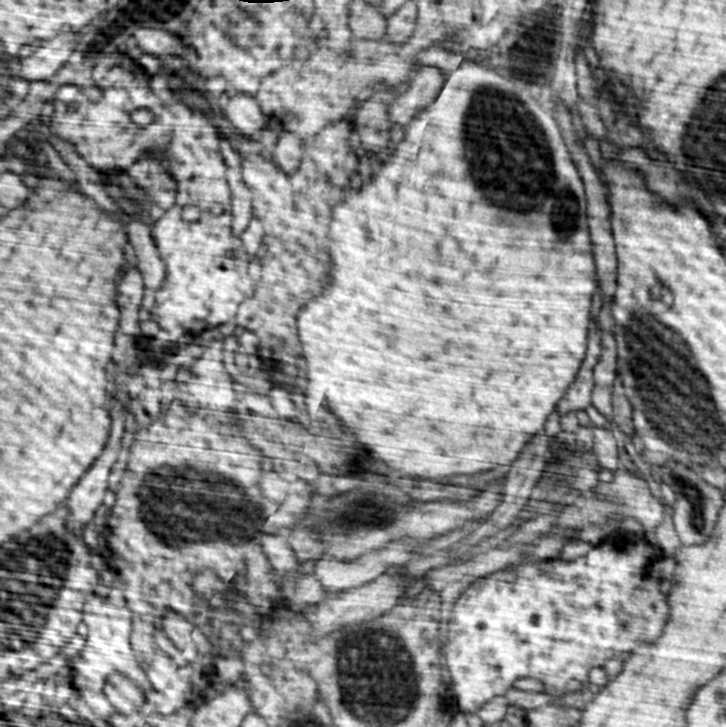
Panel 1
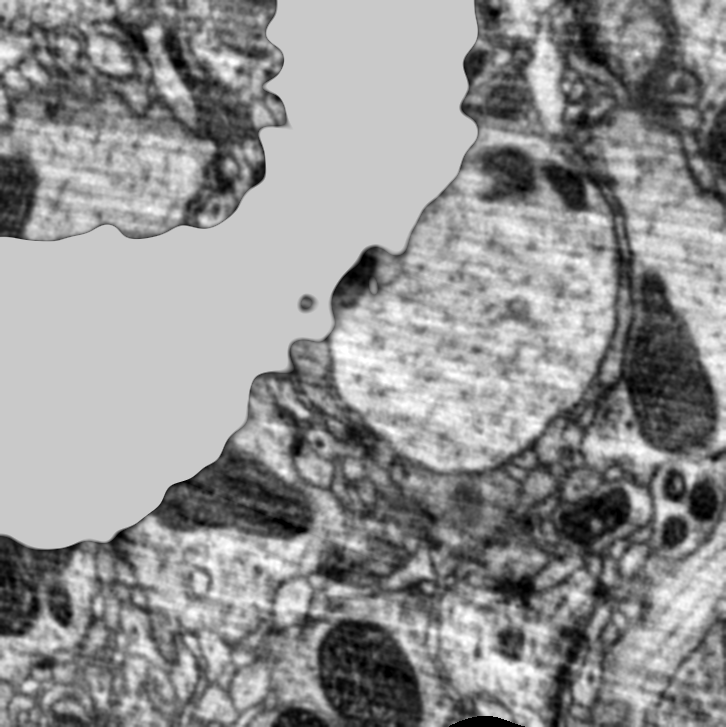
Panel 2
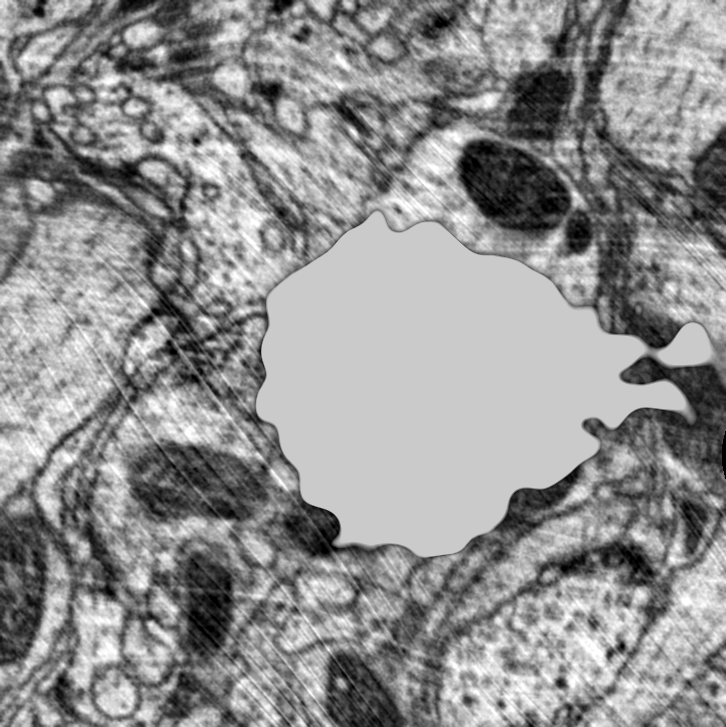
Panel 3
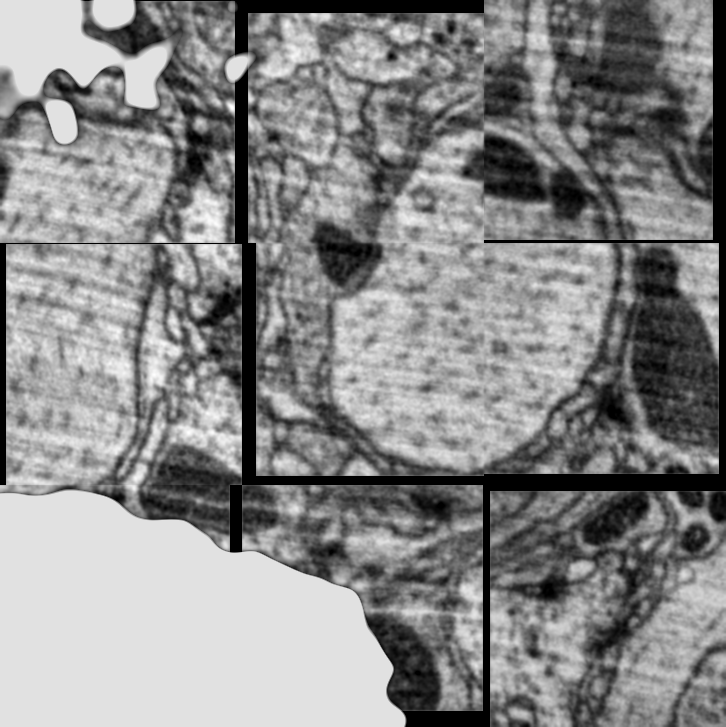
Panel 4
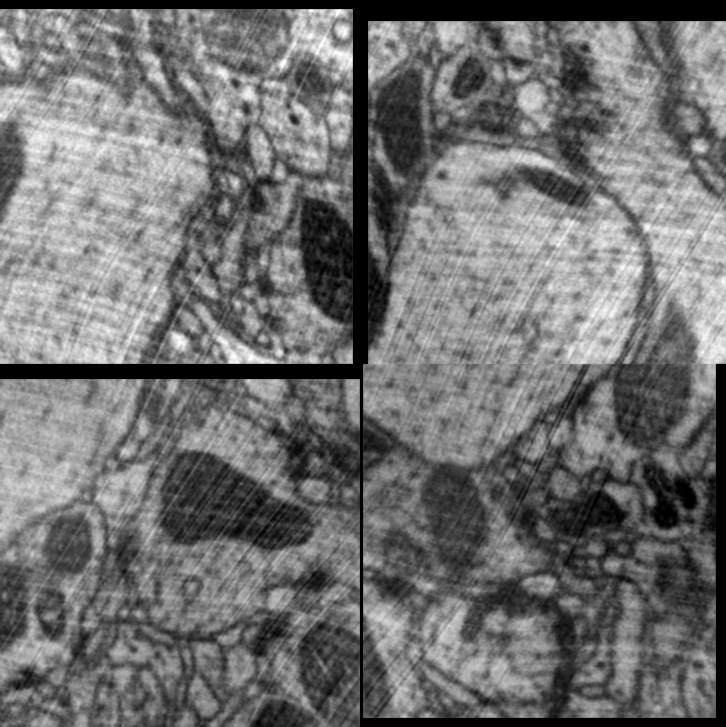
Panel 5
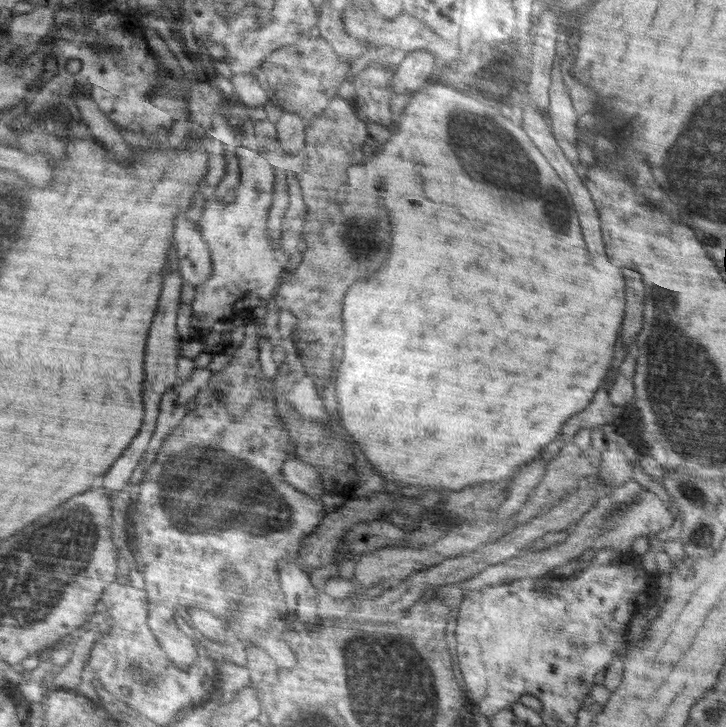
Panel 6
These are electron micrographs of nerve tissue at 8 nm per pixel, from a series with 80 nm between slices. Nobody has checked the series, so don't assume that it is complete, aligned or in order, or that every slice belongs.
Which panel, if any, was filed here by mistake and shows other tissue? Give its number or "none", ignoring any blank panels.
none

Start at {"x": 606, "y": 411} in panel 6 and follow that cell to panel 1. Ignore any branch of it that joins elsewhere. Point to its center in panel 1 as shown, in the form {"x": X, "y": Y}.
{"x": 579, "y": 398}

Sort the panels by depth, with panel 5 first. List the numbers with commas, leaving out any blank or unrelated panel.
5, 2, 4, 6, 1, 3

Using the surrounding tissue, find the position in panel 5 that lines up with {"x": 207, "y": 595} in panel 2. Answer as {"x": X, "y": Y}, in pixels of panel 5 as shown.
{"x": 196, "y": 600}

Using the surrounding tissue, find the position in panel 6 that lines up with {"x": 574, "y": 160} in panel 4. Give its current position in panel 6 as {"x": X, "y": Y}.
{"x": 559, "y": 159}

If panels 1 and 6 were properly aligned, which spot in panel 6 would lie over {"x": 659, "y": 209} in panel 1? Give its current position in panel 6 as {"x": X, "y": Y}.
{"x": 646, "y": 231}

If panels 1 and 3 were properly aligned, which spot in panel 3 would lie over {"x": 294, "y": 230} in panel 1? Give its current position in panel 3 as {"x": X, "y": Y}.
{"x": 331, "y": 219}

